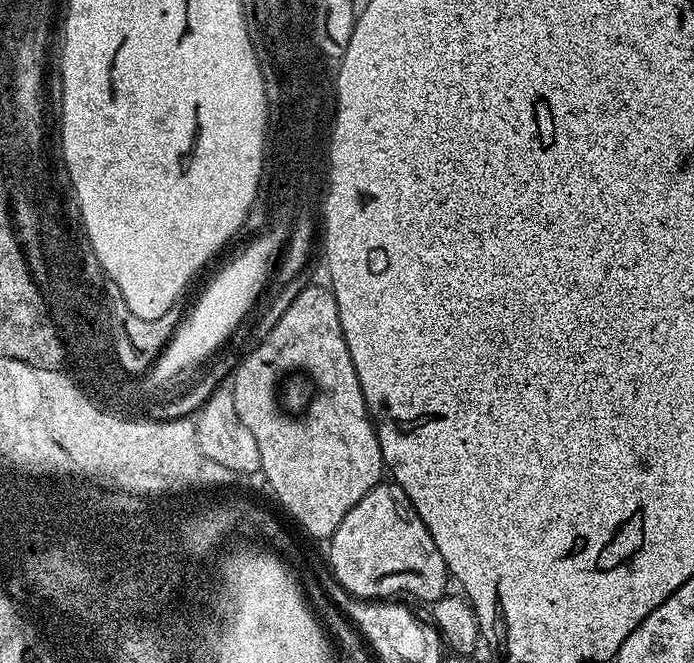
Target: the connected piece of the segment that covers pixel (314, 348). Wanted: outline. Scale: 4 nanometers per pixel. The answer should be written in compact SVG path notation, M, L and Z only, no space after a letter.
M306 286L302 289L265 340L235 368L230 380L234 407L238 409L238 418L242 418L242 426L258 442L262 476L266 479L272 476L274 490L280 492L282 507L290 509L288 516L292 520L296 519L312 536L330 538L342 518L362 502L371 488L381 483L380 475L386 472L376 425L362 398L354 362L350 362L350 350L344 341L331 288Z

